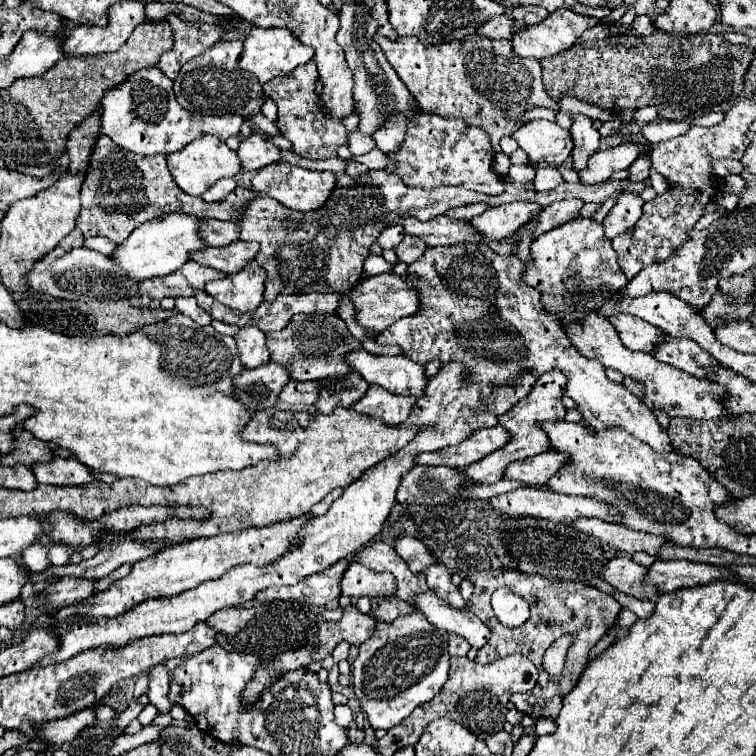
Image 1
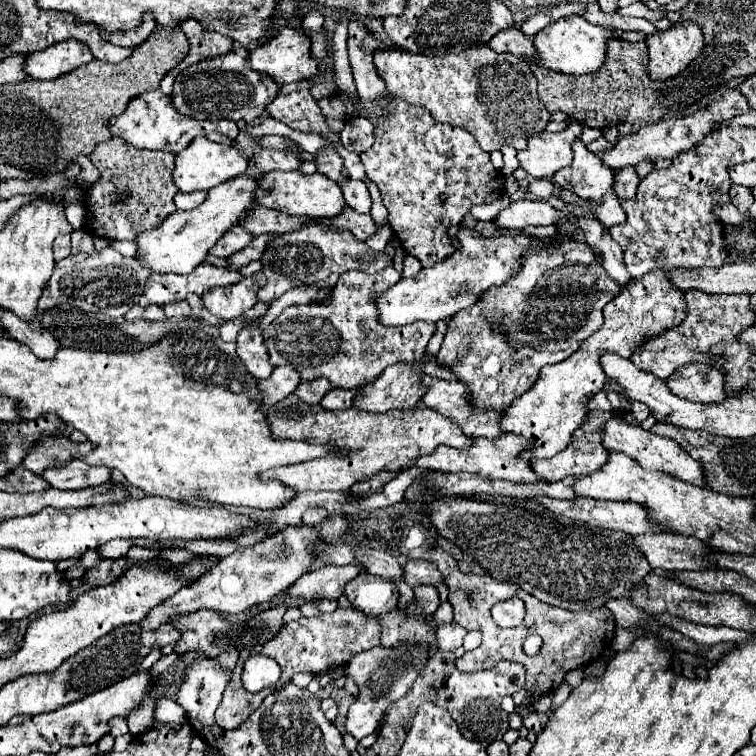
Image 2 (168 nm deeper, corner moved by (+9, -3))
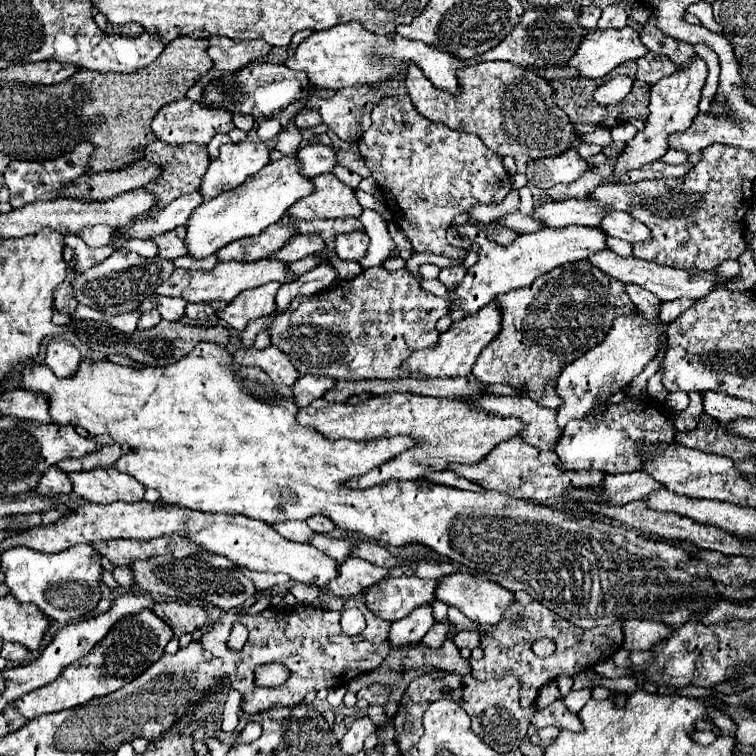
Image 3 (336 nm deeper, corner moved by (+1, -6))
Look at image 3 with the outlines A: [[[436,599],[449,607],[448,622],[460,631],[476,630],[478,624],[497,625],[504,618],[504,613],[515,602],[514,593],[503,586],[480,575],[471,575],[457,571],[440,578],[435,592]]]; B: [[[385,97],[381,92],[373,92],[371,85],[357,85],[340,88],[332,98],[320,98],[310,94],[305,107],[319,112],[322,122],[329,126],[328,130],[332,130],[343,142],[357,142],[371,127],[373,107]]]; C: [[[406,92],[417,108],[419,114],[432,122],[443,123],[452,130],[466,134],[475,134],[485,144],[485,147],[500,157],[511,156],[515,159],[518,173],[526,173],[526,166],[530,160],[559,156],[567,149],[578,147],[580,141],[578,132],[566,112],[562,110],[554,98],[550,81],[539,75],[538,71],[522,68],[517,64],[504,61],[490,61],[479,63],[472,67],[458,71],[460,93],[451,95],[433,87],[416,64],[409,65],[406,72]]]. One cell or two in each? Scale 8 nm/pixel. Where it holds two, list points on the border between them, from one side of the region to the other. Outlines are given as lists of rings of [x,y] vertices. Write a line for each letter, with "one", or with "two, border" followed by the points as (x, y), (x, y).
A: two, border (449, 607), (451, 605), (455, 606), (468, 619), (477, 624)
B: one
C: one

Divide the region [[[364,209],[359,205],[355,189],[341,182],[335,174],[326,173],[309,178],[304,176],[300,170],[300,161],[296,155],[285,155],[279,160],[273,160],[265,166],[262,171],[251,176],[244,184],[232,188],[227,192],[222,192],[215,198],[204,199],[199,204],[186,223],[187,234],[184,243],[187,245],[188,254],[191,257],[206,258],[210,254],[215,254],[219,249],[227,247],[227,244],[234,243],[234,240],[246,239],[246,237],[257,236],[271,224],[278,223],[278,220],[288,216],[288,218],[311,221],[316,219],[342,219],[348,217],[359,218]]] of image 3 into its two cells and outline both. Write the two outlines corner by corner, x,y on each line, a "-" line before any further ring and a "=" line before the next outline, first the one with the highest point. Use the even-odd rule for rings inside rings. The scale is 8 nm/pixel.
285,155
273,160
262,171
251,176
244,184
222,192
215,198
204,199
186,223
187,234
184,243
191,257
206,258
219,249
234,243
234,240
257,236
271,224
286,217
286,212
298,200
310,196
315,190
312,178
304,176
296,155
=
332,173
321,174
312,180
315,190
287,210
288,218
311,221
361,217
364,209
358,203
355,189

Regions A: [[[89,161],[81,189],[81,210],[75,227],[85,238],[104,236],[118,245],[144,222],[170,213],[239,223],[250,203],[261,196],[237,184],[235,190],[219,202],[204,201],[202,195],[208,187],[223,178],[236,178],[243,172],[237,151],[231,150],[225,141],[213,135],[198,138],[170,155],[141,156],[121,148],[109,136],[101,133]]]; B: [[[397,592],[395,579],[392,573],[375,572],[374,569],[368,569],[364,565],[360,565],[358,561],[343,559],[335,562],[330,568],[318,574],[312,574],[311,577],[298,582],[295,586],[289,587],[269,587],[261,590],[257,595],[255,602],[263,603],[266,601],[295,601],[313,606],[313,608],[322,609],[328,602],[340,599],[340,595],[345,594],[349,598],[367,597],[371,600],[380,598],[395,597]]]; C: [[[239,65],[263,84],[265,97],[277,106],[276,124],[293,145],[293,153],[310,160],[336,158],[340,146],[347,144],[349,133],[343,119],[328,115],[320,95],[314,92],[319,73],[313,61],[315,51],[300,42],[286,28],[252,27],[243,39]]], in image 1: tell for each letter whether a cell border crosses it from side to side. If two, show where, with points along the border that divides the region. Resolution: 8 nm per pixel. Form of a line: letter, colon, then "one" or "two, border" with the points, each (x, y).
A: two, border (167, 155), (167, 168), (175, 183), (186, 193), (201, 197)
B: two, border (350, 560), (340, 580), (340, 591), (342, 593)
C: two, border (312, 61), (310, 60), (299, 65), (290, 74), (272, 78), (263, 84)

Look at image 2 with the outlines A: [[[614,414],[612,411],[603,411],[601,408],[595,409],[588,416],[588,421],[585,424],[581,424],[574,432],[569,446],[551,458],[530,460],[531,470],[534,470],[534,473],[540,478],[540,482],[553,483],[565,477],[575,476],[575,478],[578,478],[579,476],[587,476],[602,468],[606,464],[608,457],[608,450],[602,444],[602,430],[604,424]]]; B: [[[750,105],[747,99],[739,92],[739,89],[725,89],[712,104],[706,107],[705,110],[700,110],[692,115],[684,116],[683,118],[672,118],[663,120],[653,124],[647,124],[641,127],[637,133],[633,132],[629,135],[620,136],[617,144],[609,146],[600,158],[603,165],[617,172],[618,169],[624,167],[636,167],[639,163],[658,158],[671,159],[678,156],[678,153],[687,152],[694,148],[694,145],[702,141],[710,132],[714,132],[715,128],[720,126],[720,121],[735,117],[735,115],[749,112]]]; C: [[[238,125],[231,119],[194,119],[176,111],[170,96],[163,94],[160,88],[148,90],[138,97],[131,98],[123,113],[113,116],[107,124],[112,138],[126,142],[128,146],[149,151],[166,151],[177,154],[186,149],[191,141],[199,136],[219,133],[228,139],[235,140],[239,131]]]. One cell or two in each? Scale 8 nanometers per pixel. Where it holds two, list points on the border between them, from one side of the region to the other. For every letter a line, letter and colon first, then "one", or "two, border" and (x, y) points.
A: one
B: one
C: one

